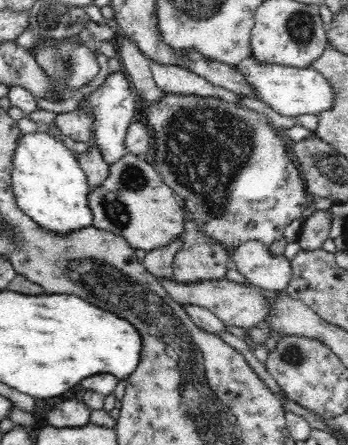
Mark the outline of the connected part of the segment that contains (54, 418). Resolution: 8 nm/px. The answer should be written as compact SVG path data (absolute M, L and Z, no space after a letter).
M76 398L56 404L47 413L47 421L55 427L81 427L89 424L92 409Z

